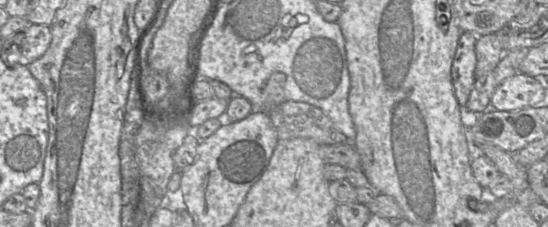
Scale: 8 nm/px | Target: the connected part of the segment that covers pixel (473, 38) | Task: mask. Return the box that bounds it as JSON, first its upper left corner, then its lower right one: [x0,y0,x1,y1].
[452,32,478,108]

